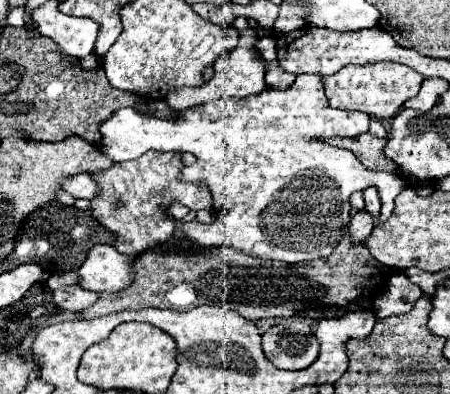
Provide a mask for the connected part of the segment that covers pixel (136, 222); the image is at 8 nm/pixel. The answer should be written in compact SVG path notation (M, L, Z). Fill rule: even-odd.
M149 151L143 157L135 161L115 163L111 169L101 173L83 173L65 179L63 191L71 193L73 197L81 199L93 199L91 211L95 219L107 227L109 231L117 233L117 251L125 255L139 255L147 247L165 241L171 237L175 229L175 219L169 215L169 207L172 202L183 203L189 209L197 212L199 209L211 209L211 191L203 183L185 183L179 179L183 161L181 153L161 153L161 151ZM99 185L101 195L99 195ZM99 195L99 197L97 197Z

